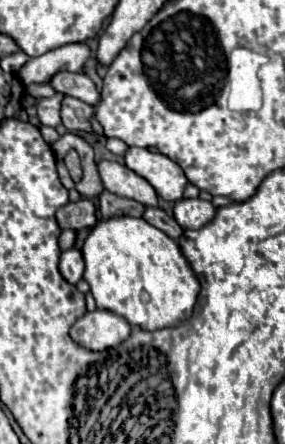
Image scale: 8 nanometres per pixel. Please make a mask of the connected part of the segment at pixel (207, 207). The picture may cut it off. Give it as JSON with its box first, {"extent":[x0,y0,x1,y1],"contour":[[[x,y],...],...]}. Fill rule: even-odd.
{"extent":[174,199,216,229],"contour":[[[180,199],[174,205],[174,217],[182,229],[200,229],[216,215],[212,203],[202,199]]]}

